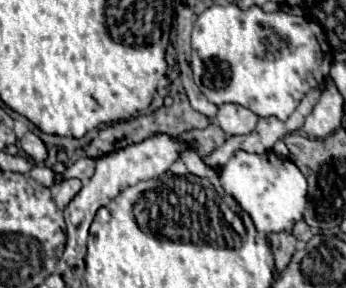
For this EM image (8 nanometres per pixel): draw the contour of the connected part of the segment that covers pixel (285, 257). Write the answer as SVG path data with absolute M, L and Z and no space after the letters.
M278 232L270 236L270 242L272 242L272 252L278 268L284 268L296 250L296 238L290 232Z

